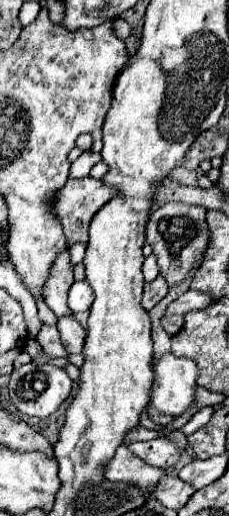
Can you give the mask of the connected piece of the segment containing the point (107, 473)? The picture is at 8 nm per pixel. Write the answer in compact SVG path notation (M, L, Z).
M119 445L111 461L103 467L103 477L109 481L131 481L141 489L149 489L151 493L157 489L159 479L165 475L163 469L151 467L145 461L137 459L129 453L127 445Z

